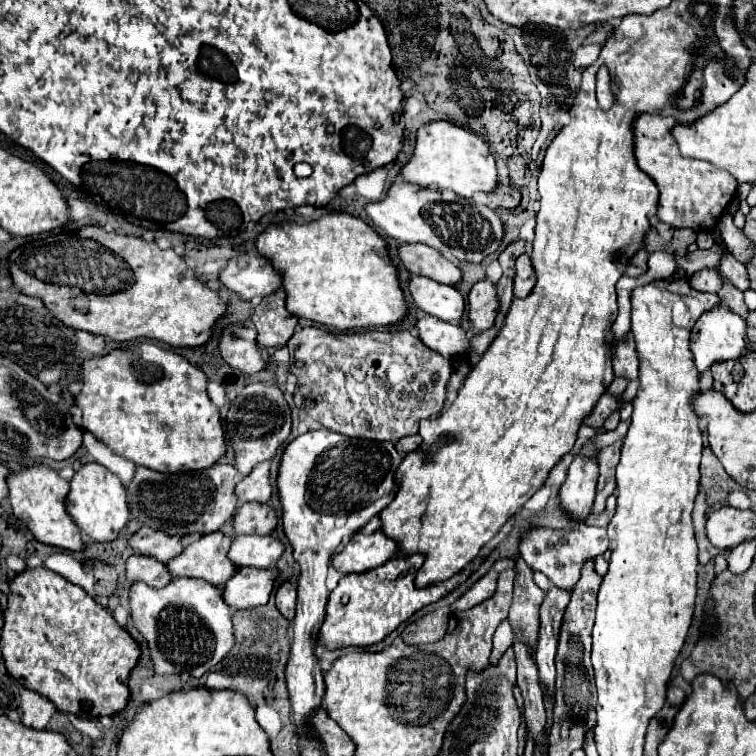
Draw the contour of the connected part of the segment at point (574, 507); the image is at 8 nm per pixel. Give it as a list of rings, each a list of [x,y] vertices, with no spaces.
[[[575,454],[567,470],[567,480],[559,490],[561,506],[575,520],[585,520],[591,512],[597,484],[597,456]]]

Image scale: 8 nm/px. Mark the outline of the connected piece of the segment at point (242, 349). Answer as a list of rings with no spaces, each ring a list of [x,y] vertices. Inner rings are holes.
[[[229,326],[221,336],[221,354],[231,368],[243,374],[255,374],[267,368],[269,360],[257,346],[257,334],[253,328]]]

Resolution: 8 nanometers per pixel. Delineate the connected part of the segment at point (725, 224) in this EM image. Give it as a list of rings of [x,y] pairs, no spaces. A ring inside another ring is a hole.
[[[725,212],[723,218],[719,220],[717,228],[719,228],[721,238],[723,238],[723,242],[727,244],[729,252],[733,254],[733,258],[747,266],[749,260],[753,258],[753,252],[755,252],[753,240],[749,240],[739,228],[735,228],[735,224],[733,224],[733,214]]]

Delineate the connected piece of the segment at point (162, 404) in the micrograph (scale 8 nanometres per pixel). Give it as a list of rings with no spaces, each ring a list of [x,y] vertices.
[[[133,342],[129,348],[111,350],[101,358],[83,364],[83,392],[75,404],[83,412],[83,426],[115,454],[159,472],[189,472],[211,468],[227,452],[219,408],[207,396],[207,376],[173,350],[163,350],[151,342]]]

